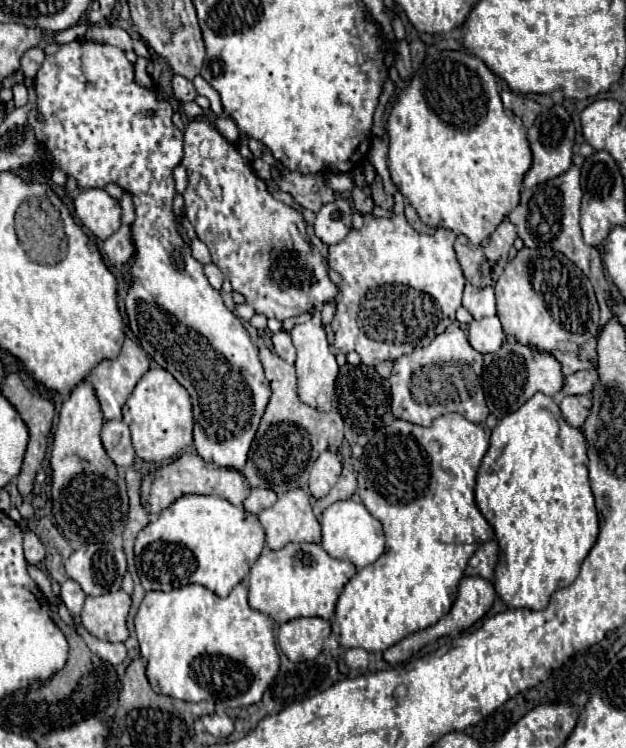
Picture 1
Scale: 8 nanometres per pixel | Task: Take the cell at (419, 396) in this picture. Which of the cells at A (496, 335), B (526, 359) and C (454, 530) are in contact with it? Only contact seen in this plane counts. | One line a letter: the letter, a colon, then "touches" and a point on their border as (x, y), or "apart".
A: touches (471, 345)
B: touches (482, 386)
C: touches (437, 417)

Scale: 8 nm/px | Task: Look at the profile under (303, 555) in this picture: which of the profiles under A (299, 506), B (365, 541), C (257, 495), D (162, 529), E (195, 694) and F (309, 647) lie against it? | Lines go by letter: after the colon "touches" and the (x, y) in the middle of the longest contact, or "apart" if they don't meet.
A: touches (292, 542)
B: touches (337, 557)
C: apart
D: touches (254, 563)
E: touches (257, 609)
F: touches (305, 617)

